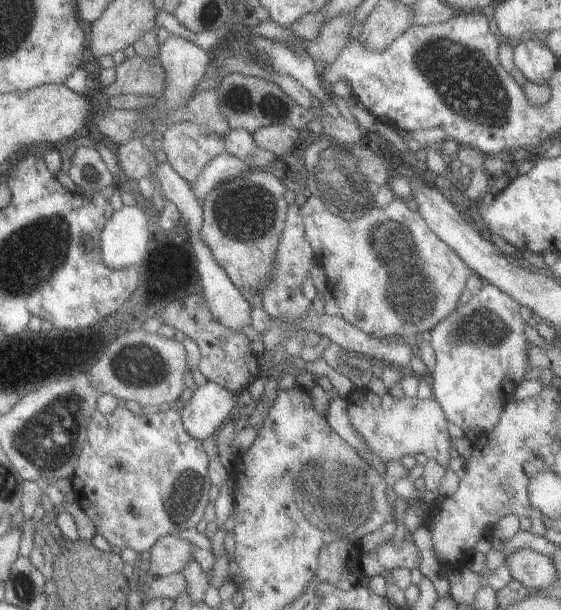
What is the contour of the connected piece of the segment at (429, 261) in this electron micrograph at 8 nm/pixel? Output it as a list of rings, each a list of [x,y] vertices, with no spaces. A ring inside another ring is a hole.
[[[307,196],[306,202],[299,207],[299,212],[300,216],[302,216],[302,222],[304,222],[305,236],[313,248],[316,263],[324,268],[325,275],[327,276],[328,291],[336,299],[336,304],[340,308],[338,315],[368,336],[372,336],[372,338],[384,339],[390,335],[397,335],[404,336],[407,339],[410,336],[431,331],[436,324],[443,318],[446,318],[457,307],[460,295],[465,290],[466,280],[473,274],[458,254],[428,228],[426,221],[420,216],[420,213],[418,211],[411,212],[410,208],[406,205],[406,200],[403,198],[394,196],[392,202],[386,208],[373,206],[370,210],[365,211],[360,218],[356,218],[356,220],[346,220],[340,215],[328,212],[324,208],[323,200],[318,198],[318,196]]]

